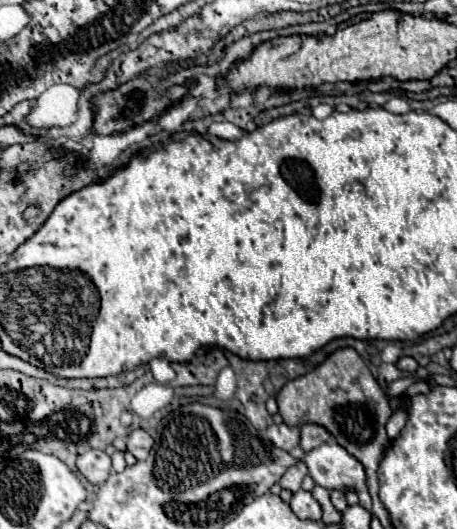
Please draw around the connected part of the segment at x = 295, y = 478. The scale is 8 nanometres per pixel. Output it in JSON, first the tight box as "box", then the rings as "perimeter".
{"box":[280,461,308,493],"perimeter":[[[298,461],[296,465],[292,465],[280,479],[280,485],[282,489],[290,489],[292,493],[296,493],[300,489],[300,483],[304,479],[304,475],[308,475],[308,469],[306,469],[306,463],[304,461]]]}

